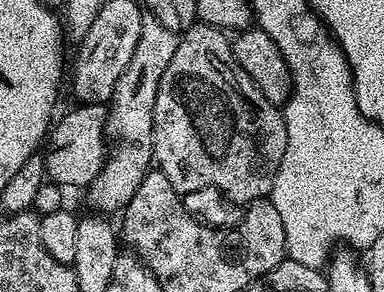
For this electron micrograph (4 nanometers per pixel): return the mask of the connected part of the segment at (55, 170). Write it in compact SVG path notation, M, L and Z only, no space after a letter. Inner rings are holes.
M79 104L72 112L54 121L45 140L45 151L42 153L43 170L50 183L64 189L86 189L97 178L103 169L109 151L107 139L107 108L101 104Z

